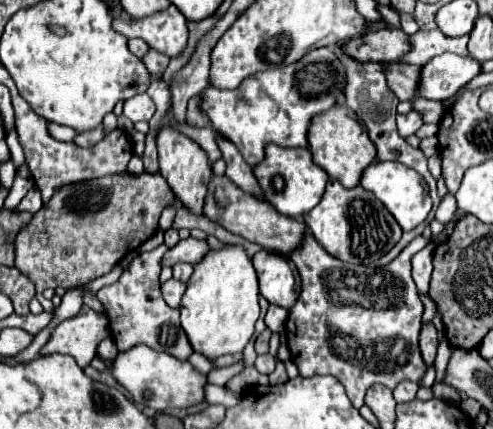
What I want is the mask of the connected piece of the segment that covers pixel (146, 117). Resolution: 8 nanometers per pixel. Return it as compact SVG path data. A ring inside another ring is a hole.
M138 93L134 97L130 97L124 103L124 115L136 123L136 121L150 121L150 117L154 115L154 101L146 95L146 93Z

